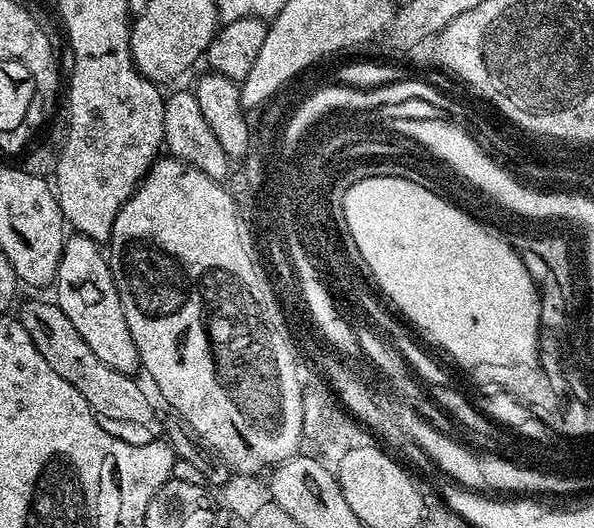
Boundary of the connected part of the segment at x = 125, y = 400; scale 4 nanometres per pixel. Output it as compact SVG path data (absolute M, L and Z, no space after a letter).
M52 300L29 301L19 312L19 320L31 335L31 343L35 343L35 351L47 359L47 367L55 371L55 375L63 375L79 395L91 407L97 416L99 427L107 431L115 439L132 445L146 445L152 441L160 441L163 437L163 417L153 410L149 397L133 382L128 373L115 371L115 367L107 367L91 347L87 347L83 335L75 331L75 326L67 315Z

